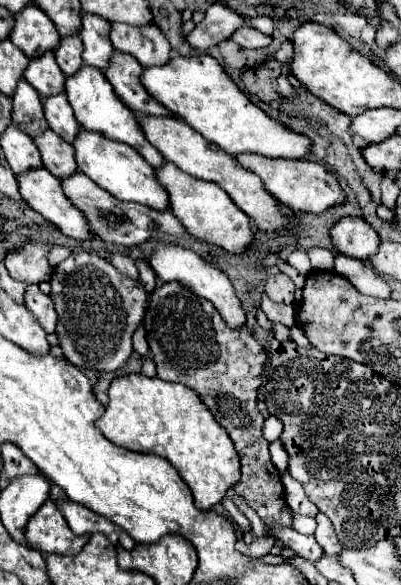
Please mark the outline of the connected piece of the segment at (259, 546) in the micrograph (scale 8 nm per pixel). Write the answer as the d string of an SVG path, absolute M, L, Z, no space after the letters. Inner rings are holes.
M272 537L254 538L250 544L246 544L243 540L238 540L235 544L236 549L242 554L248 554L252 558L262 558L270 552L270 548L274 546L276 541Z

